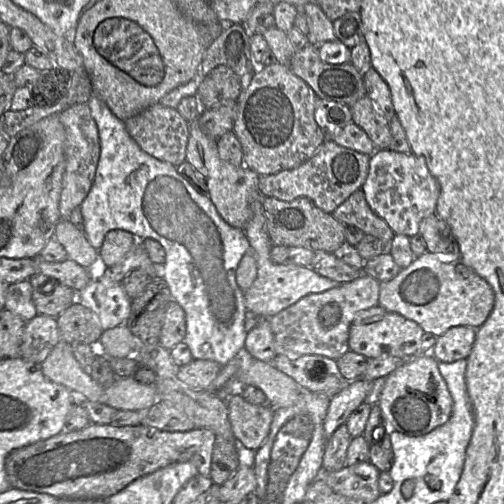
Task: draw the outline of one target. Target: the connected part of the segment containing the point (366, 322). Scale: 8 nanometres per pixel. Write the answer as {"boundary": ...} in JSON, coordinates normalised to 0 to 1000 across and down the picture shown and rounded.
{"boundary":[[[752,605],[712,619],[692,657],[692,692],[728,712],[786,708],[810,714],[833,700],[837,667],[843,659],[821,637],[770,619]]]}

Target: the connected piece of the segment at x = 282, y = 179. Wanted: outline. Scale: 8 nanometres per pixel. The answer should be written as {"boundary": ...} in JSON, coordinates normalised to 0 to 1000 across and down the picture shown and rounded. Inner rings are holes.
{"boundary":[[[649,276],[599,327],[542,347],[516,349],[512,379],[522,391],[558,399],[609,393],[645,423],[659,425],[696,385],[716,377],[732,343],[732,319],[734,310]]]}

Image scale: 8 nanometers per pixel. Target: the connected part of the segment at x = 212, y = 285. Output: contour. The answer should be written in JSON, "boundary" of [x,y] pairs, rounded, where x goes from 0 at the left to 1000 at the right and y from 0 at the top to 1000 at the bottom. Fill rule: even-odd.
{"boundary":[[[183,188],[175,200],[185,238],[190,244],[198,276],[198,313],[190,335],[190,347],[183,371],[159,407],[161,425],[167,437],[165,460],[179,484],[194,498],[206,478],[210,464],[222,456],[248,456],[266,466],[274,476],[292,472],[313,478],[327,498],[327,520],[317,534],[317,546],[329,558],[339,581],[341,595],[351,599],[367,619],[369,627],[369,665],[365,677],[377,692],[385,714],[423,714],[440,728],[446,726],[470,700],[484,692],[490,659],[484,649],[486,639],[486,599],[484,579],[468,562],[468,534],[478,512],[496,500],[496,486],[484,462],[484,454],[472,454],[456,448],[435,427],[427,407],[413,389],[397,387],[381,367],[351,343],[349,331],[333,321],[313,317],[286,302],[252,262],[246,242],[236,238],[216,216],[216,212],[190,188]]]}

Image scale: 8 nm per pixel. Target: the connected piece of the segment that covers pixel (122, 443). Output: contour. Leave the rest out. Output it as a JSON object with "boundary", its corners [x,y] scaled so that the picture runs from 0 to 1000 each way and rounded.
{"boundary":[[[179,841],[153,855],[125,855],[105,867],[22,895],[10,933],[22,966],[91,978],[113,990],[208,990],[266,952],[337,921],[373,917],[383,901],[401,907],[393,940],[415,946],[429,861],[411,849],[333,857],[286,843],[226,845]]]}

